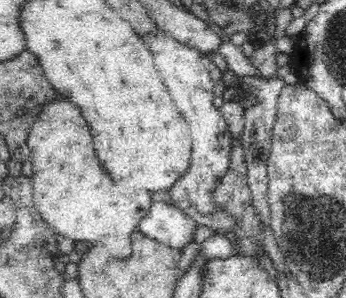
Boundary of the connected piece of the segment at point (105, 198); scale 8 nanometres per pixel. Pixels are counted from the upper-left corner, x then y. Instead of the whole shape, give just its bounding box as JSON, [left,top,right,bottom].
[27,98,149,258]

